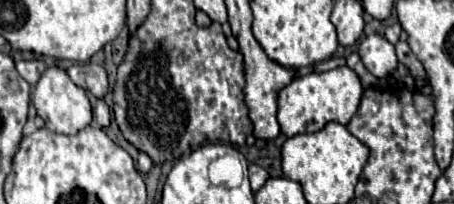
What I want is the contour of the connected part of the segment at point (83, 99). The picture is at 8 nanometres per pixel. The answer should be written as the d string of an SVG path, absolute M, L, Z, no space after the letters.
M48 67L44 75L40 77L38 85L34 87L34 97L32 103L36 107L36 113L44 119L46 129L52 133L62 133L62 135L74 135L80 129L88 127L92 121L92 107L88 101L88 95L82 87L76 87L68 75L64 75L62 69L58 67Z

